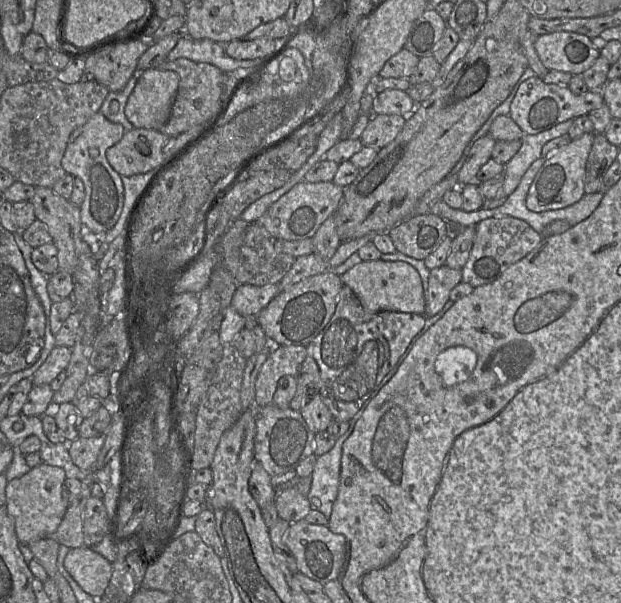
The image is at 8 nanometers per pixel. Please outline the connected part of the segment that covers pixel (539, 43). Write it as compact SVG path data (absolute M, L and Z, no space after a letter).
M555 32L534 39L536 53L548 70L580 75L601 56L591 38L575 32Z

